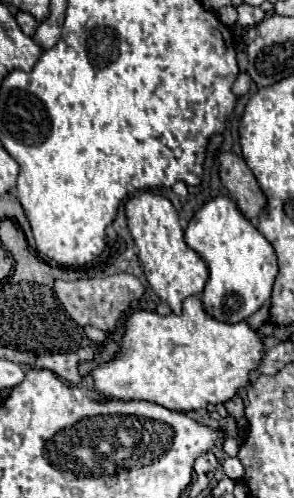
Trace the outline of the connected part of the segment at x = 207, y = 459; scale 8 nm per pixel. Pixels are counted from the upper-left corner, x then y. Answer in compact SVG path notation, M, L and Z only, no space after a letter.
M212 453L200 455L196 459L196 463L194 463L194 471L196 473L210 473L210 471L214 471L214 467L216 467L216 457Z

